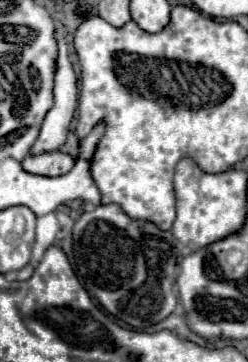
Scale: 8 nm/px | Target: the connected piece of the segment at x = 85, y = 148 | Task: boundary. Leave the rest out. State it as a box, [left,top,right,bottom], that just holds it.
[79,124,103,160]

